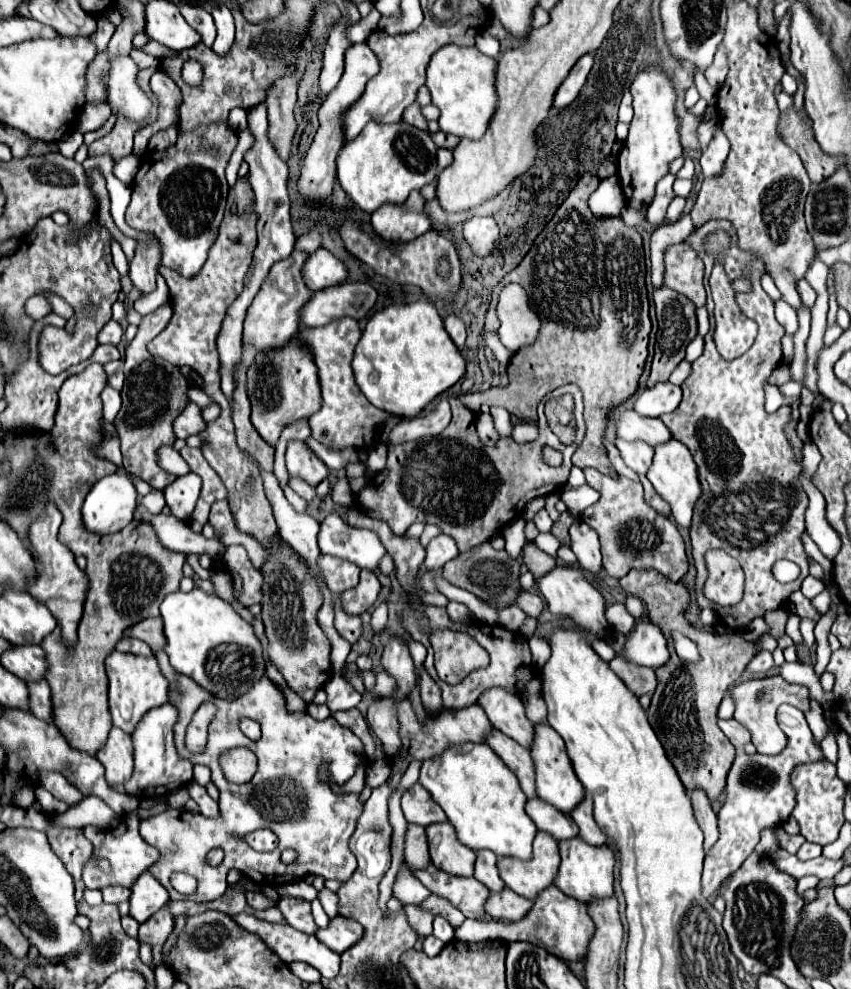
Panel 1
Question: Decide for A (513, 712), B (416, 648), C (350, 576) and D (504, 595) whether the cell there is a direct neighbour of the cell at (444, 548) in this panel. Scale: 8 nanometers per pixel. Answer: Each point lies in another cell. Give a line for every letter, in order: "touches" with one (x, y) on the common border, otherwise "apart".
A: apart
B: apart
C: apart
D: touches (450, 560)

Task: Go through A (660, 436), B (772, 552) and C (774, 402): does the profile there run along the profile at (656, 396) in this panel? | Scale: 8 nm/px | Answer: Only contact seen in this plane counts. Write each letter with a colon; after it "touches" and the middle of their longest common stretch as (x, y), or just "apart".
A: touches (644, 415)
B: touches (678, 403)
C: apart

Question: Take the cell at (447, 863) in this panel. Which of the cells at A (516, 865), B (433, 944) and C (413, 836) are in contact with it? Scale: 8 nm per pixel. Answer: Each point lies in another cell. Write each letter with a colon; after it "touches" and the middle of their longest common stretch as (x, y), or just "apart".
A: apart
B: apart
C: touches (427, 843)

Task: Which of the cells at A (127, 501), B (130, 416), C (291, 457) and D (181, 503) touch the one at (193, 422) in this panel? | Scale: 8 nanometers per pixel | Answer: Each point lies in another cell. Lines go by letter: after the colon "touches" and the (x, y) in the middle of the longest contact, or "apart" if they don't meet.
A: apart
B: touches (174, 419)
C: apart
D: apart

